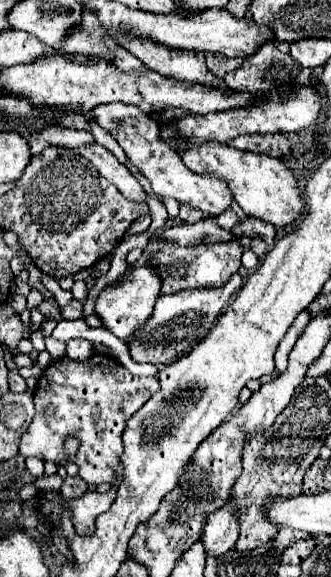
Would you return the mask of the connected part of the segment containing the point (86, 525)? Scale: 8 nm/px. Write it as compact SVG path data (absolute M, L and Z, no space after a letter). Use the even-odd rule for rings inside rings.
M112 486L108 492L100 494L100 492L86 492L84 496L76 498L76 500L68 500L66 506L72 510L74 516L74 528L78 534L86 536L92 534L94 528L94 520L98 514L106 512L110 508L110 502L116 498L116 486Z

